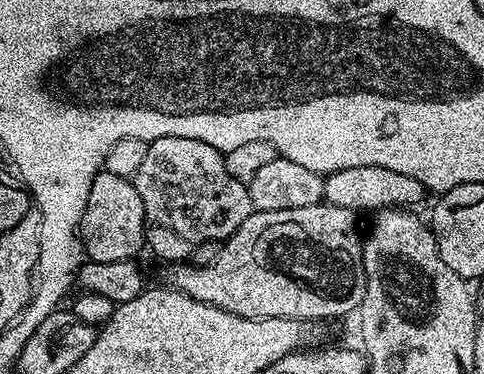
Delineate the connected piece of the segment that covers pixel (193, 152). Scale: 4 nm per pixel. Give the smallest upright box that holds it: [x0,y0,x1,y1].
[131,137,254,262]

